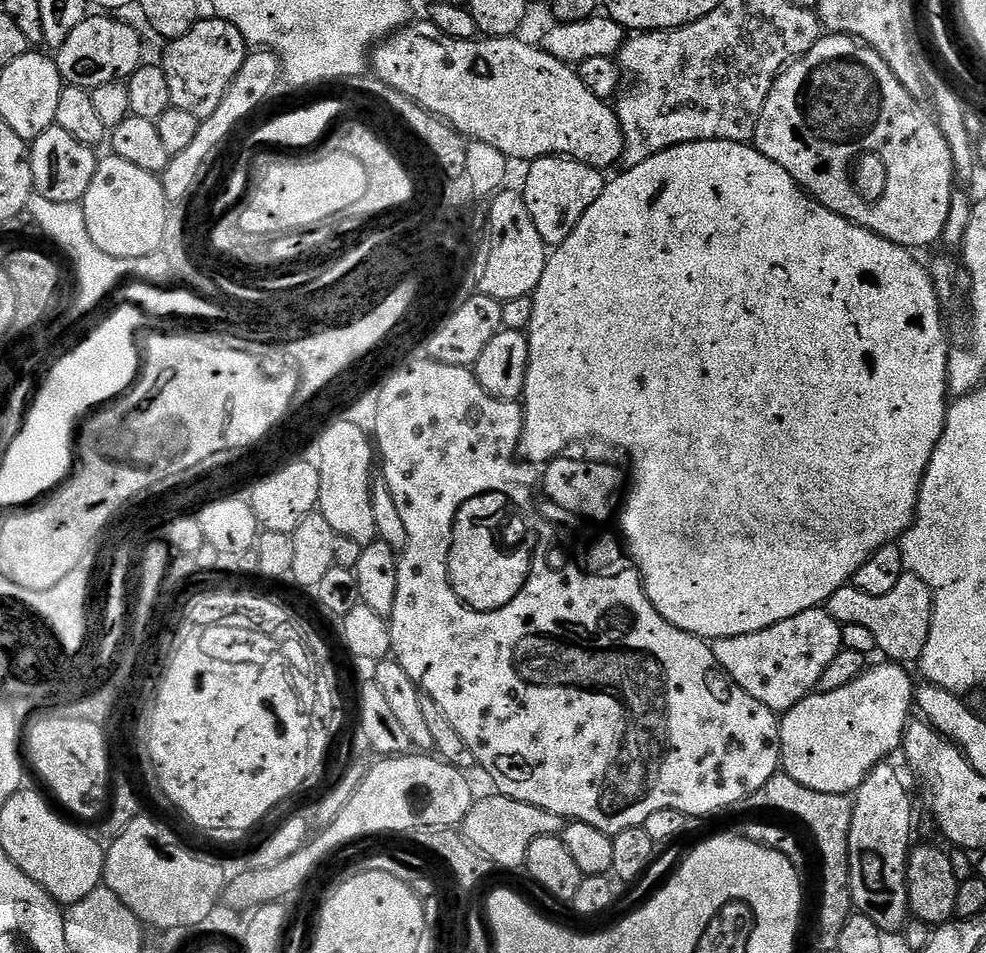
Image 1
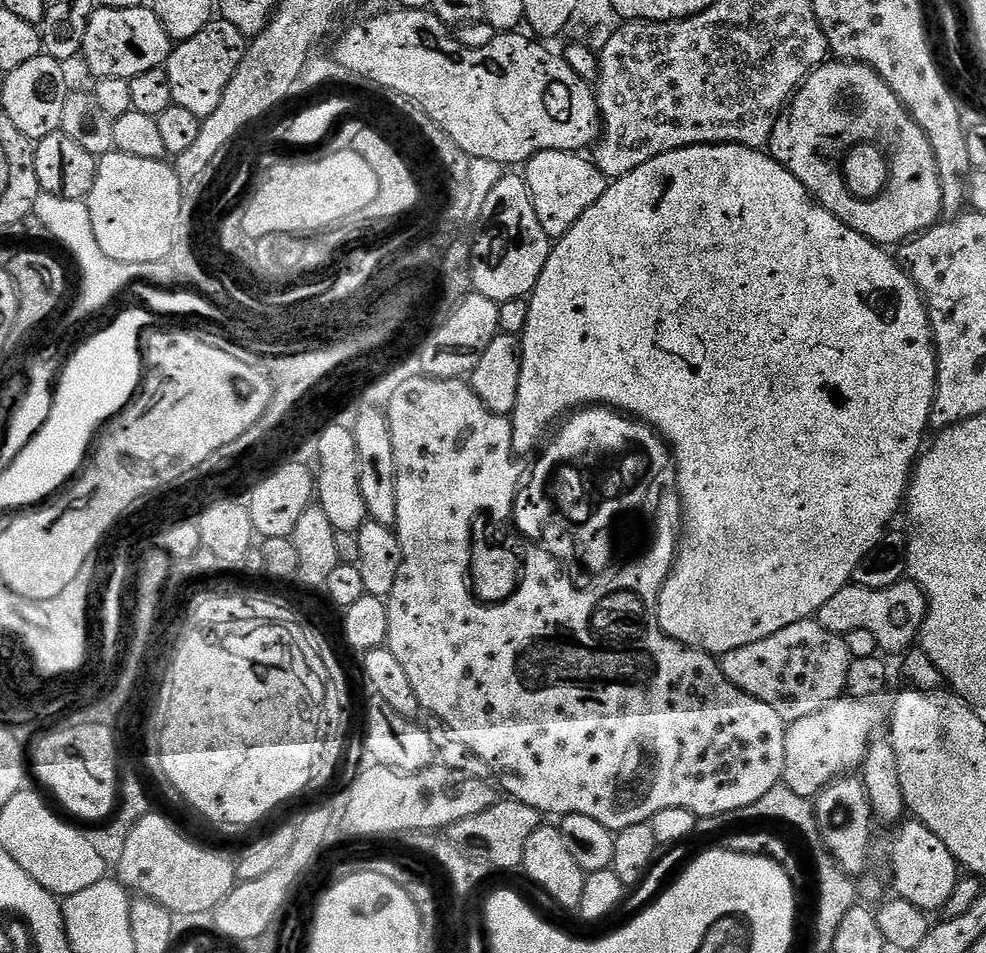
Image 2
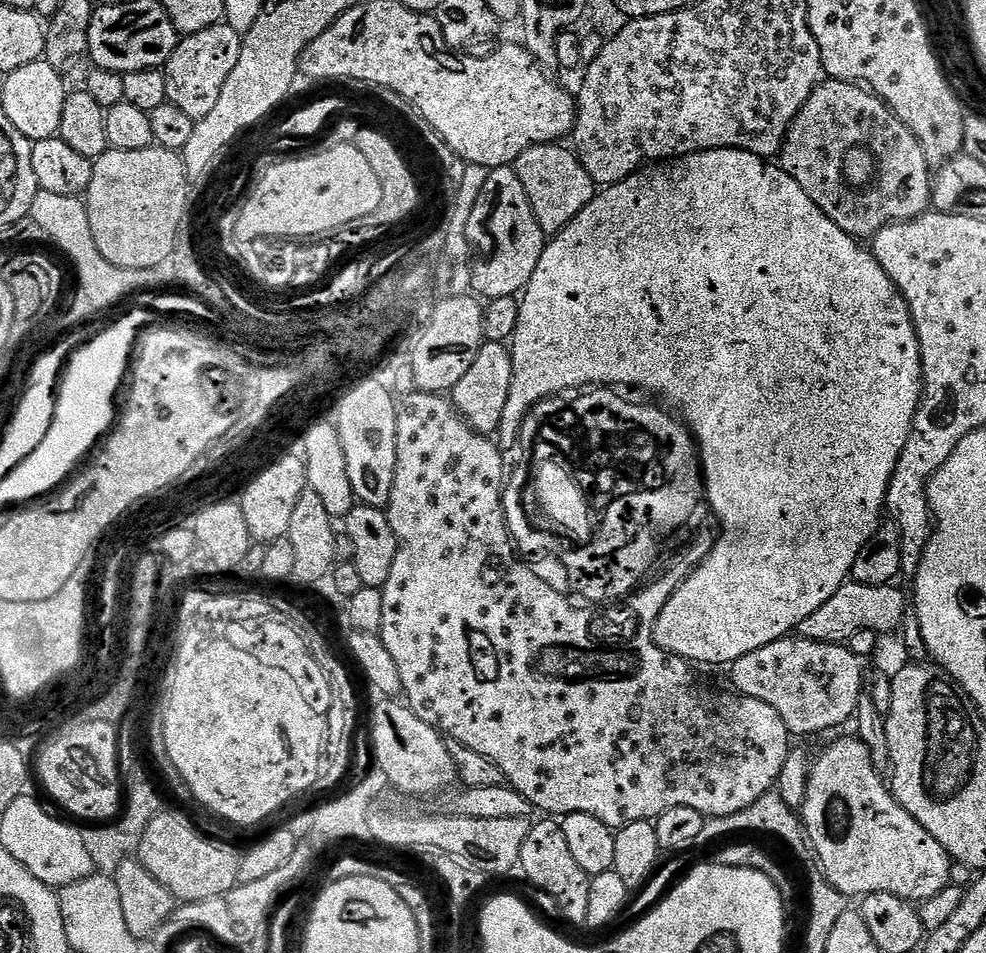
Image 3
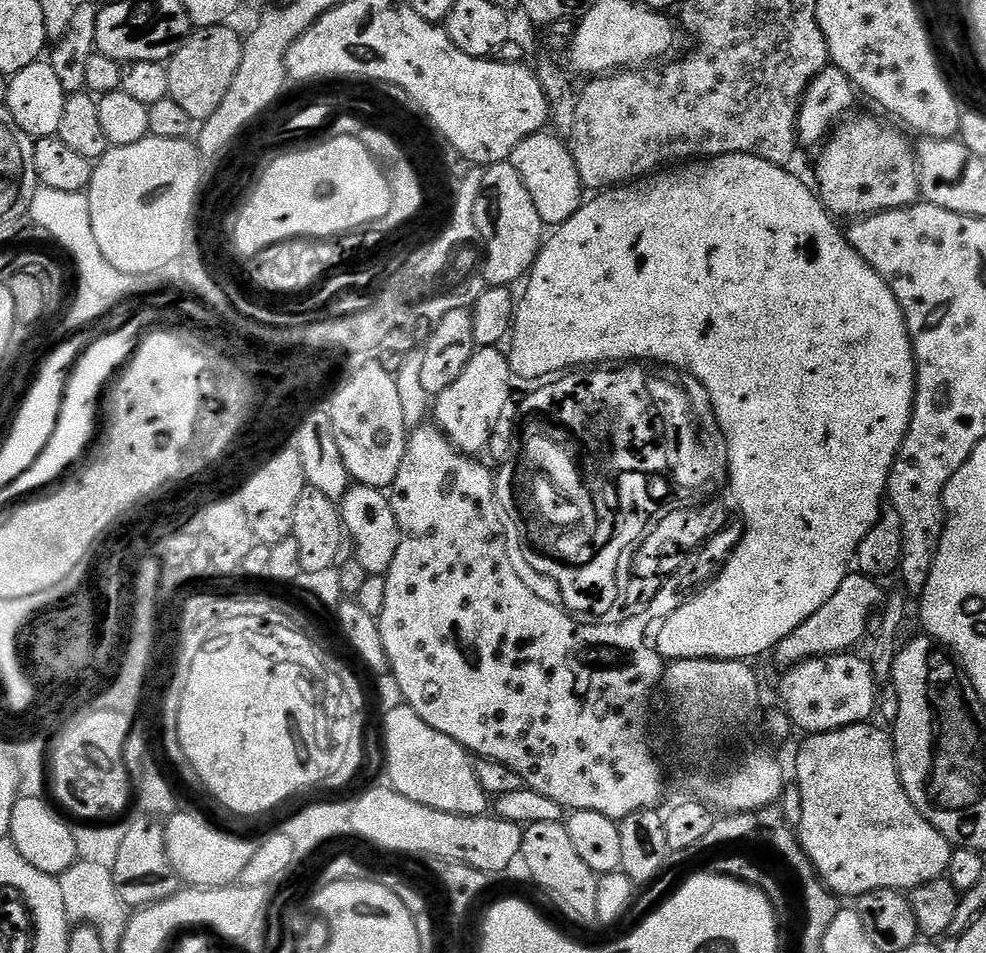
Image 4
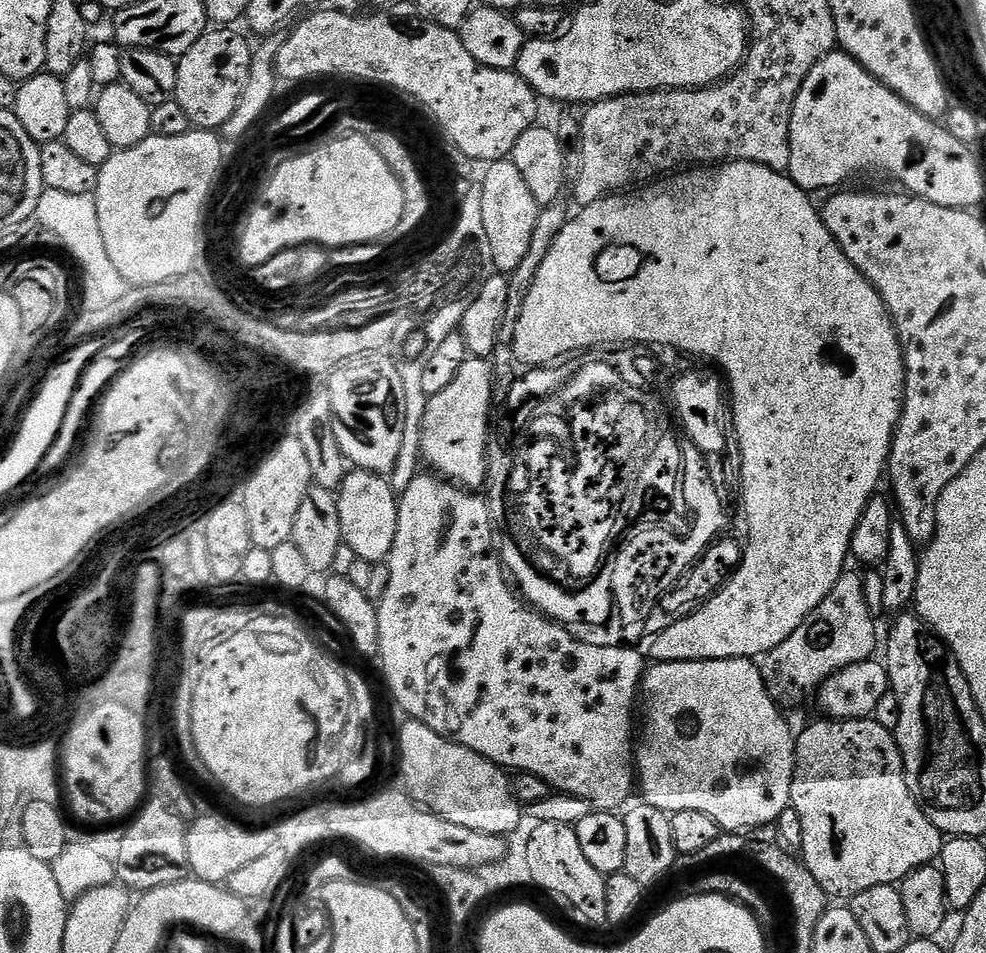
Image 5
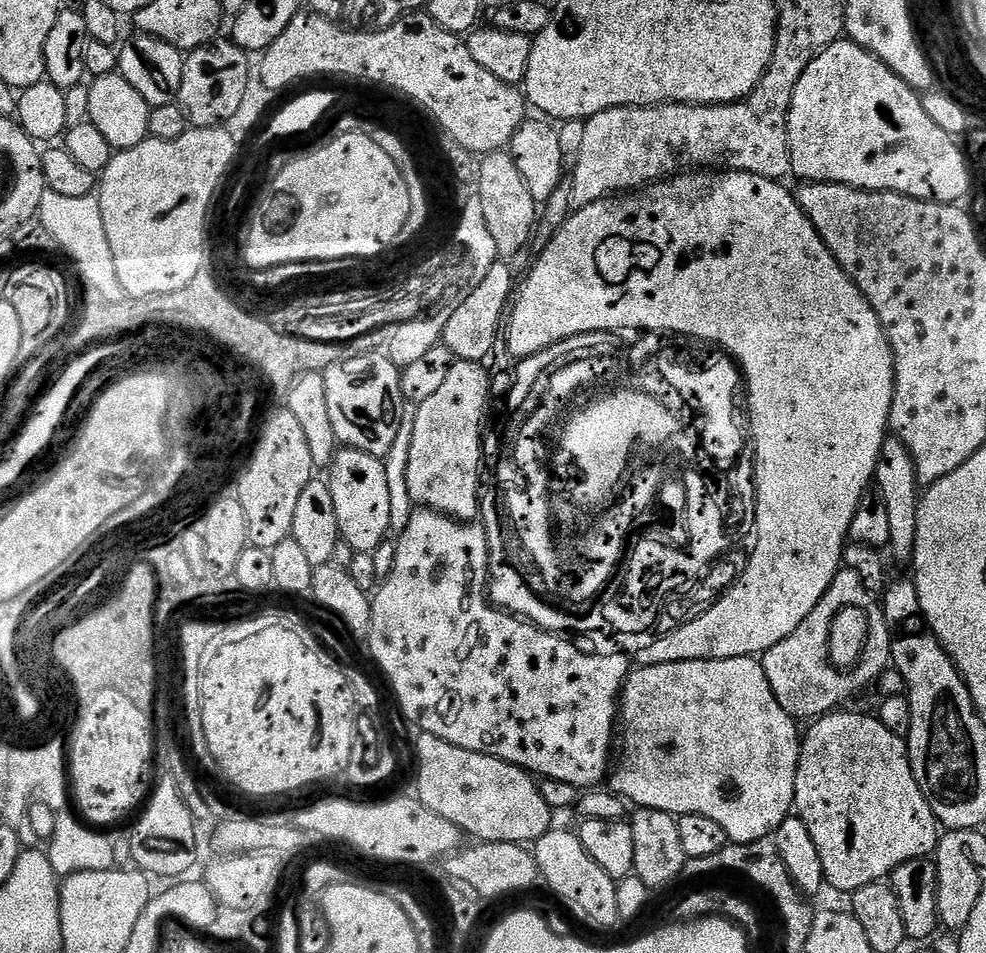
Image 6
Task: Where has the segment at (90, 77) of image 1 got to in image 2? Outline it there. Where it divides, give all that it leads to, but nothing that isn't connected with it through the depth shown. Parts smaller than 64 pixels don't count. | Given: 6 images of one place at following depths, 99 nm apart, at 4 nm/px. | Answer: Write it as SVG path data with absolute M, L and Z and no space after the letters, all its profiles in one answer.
M97 7L93 11L90 22L86 26L84 51L82 60L88 63L88 68L96 78L122 78L132 80L138 74L146 74L146 70L163 68L168 63L168 55L172 53L174 42L166 34L162 22L152 13L151 7L139 8L106 8Z

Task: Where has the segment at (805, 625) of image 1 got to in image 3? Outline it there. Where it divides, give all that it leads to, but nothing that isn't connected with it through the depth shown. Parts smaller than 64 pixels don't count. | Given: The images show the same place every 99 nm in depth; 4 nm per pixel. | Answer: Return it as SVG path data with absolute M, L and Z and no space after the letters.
M793 634L791 636L784 636L778 642L770 642L770 646L762 646L762 650L753 650L750 654L742 654L742 658L738 658L730 666L732 672L731 687L735 689L741 696L749 696L750 698L758 698L758 702L766 702L766 706L774 706L774 710L778 710L778 714L782 714L782 722L786 722L789 733L793 737L796 736L816 736L819 732L828 732L831 728L836 728L839 724L844 724L853 719L856 713L860 711L860 702L862 693L865 691L866 680L864 684L864 664L865 661L847 648L844 644L827 644L826 642L818 642L817 640L808 640L805 636Z

